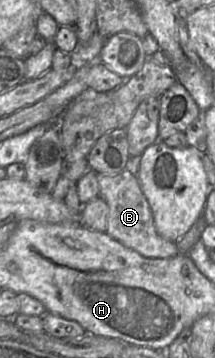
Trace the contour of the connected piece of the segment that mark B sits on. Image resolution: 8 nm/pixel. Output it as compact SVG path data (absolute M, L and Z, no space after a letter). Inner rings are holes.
M124 169L117 175L98 174L99 197L109 207L107 233L124 246L147 258L171 258L179 254L177 242L160 236L155 228L153 214L137 175Z

